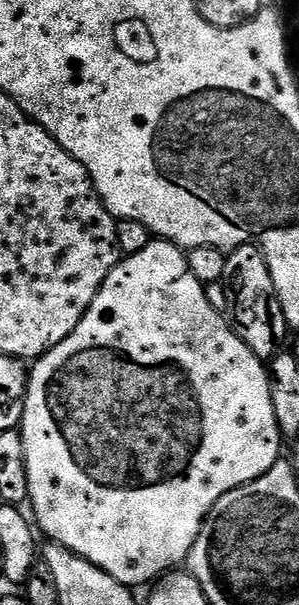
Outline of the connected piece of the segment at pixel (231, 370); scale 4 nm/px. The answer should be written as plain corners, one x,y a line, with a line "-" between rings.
153,239
149,245
142,247
142,251
117,260
78,327
49,353
43,353
33,365
36,366
30,369
28,392
22,398
22,420
18,433
24,436
22,464
26,470
26,490
32,496
32,509
36,512
35,524
43,536
44,533
48,536
49,542
77,553
123,585
137,587
147,581
152,583
183,566
204,522
215,510
218,499
266,475
266,471
273,469
281,460
282,422
276,416
272,378
265,362
258,355
249,353
229,318
212,306
206,286
194,279
190,271
185,250
170,241

